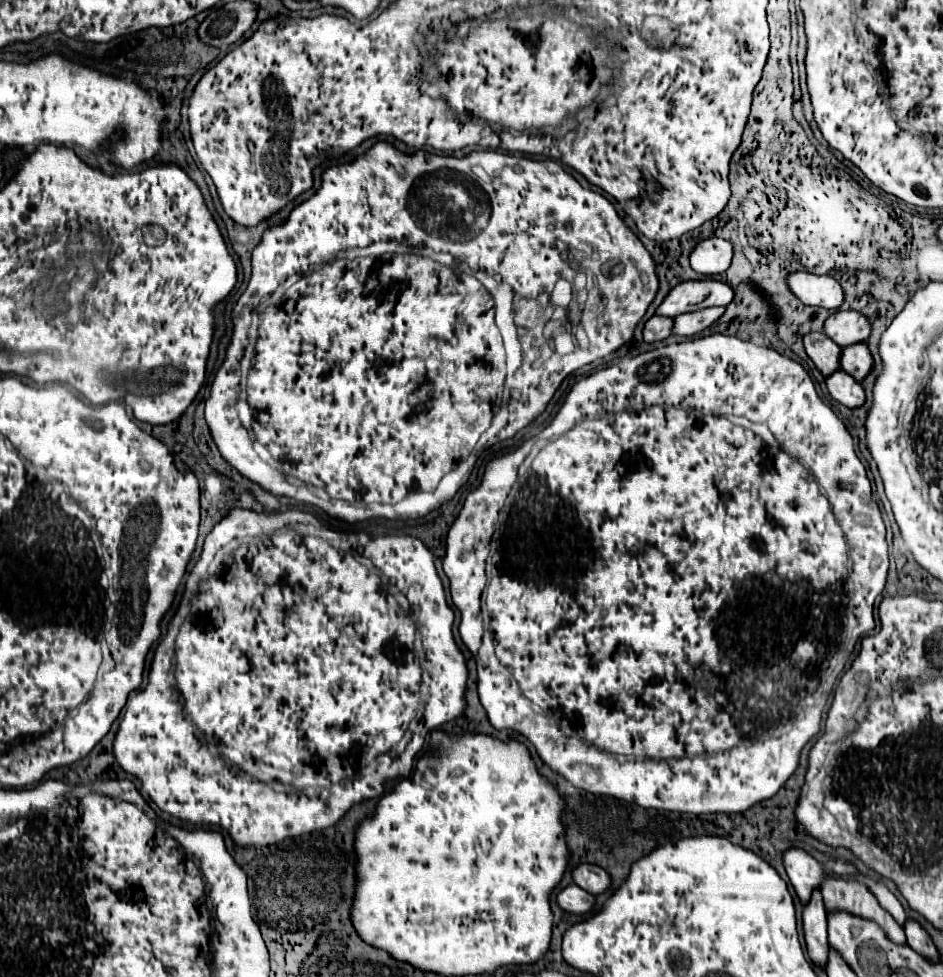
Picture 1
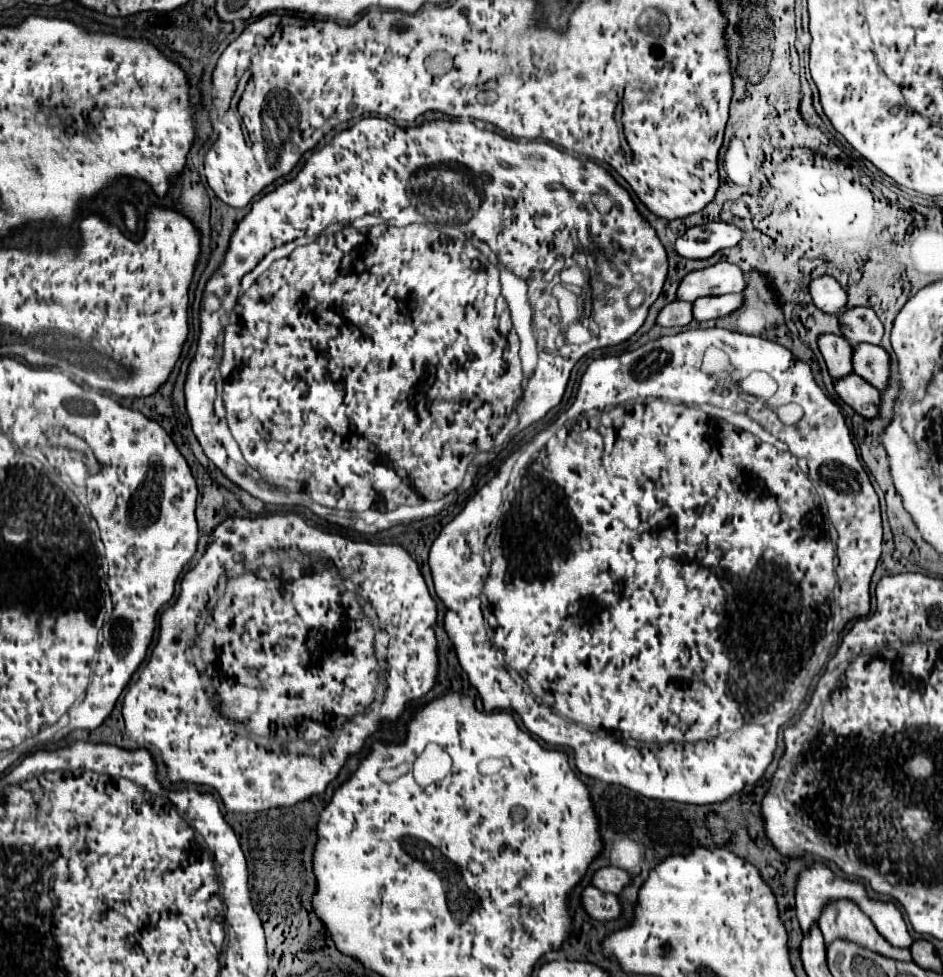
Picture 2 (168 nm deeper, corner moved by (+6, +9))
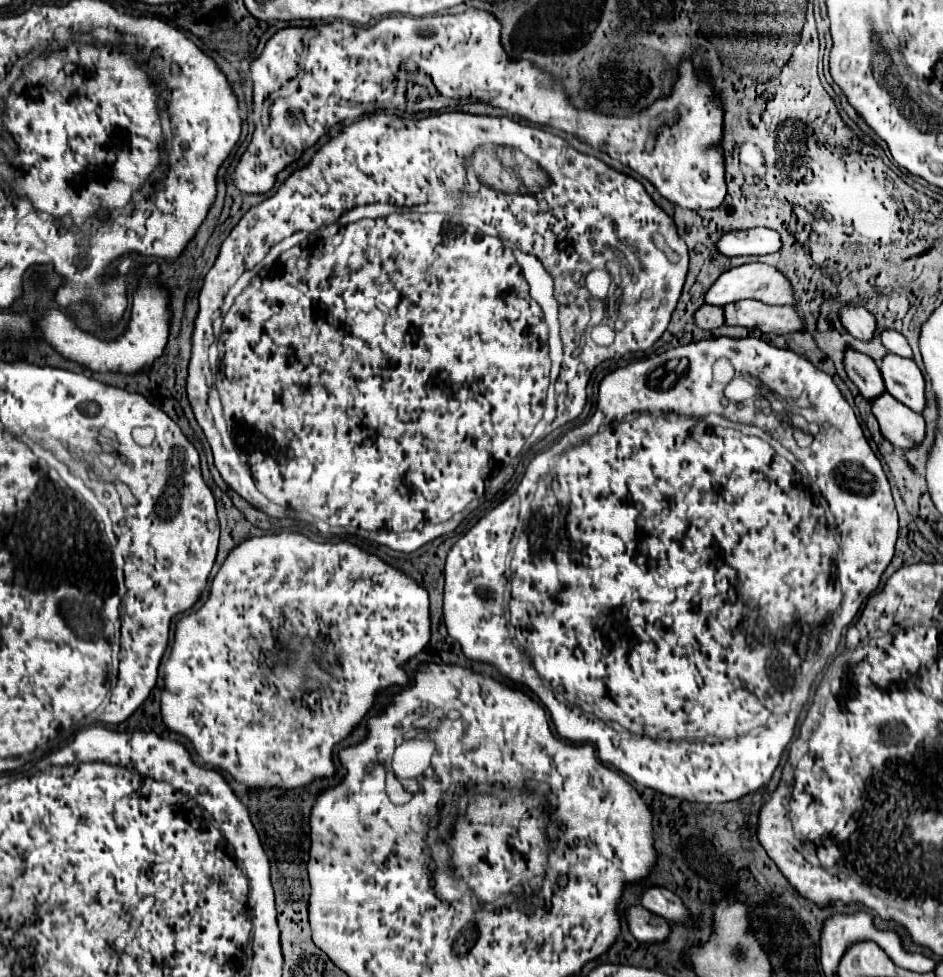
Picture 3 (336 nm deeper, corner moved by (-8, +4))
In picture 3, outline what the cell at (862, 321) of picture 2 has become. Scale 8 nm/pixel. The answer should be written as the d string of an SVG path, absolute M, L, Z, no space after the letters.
M887 328L887 330L883 330L883 332L879 334L879 338L881 338L881 344L883 344L889 352L893 352L893 354L897 354L897 356L903 356L903 358L911 358L911 356L913 356L913 354L911 354L911 348L909 348L909 344L907 344L907 340L905 340L905 336L903 336L901 332Z

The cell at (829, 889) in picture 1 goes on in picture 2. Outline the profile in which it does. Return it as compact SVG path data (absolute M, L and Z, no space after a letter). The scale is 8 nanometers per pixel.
M849 899L831 903L829 907L825 907L819 919L819 929L823 933L825 947L829 947L835 939L845 939L861 947L869 947L871 951L877 951L879 955L885 955L895 961L913 961L909 951L891 947L877 933L871 919L865 913L861 913L861 909Z

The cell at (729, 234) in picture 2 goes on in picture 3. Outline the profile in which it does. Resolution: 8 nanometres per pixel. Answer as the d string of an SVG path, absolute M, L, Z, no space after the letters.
M749 228L749 230L733 230L723 234L715 248L723 256L747 256L747 254L771 254L781 246L779 234L769 228Z

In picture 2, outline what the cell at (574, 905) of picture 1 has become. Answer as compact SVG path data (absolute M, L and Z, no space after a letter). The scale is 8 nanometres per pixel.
M593 885L585 887L585 891L581 895L581 903L583 903L585 911L593 919L599 919L599 921L615 921L621 917L621 911L623 911L617 895L599 891Z

